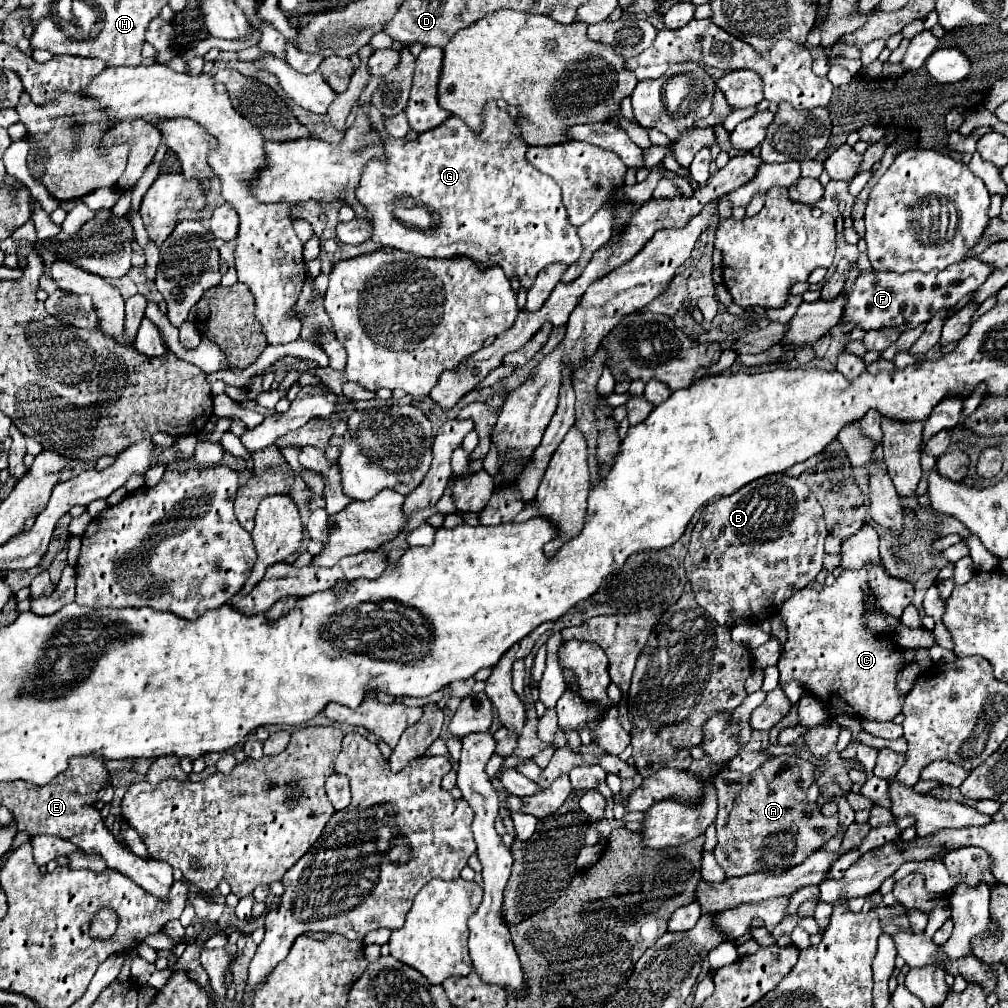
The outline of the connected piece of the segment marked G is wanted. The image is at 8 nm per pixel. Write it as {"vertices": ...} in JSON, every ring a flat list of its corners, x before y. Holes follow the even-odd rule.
{"vertices":[[486,102,484,104,484,110,482,110,482,132,476,134,468,124,464,124,464,120,460,120,458,116,450,116,446,118,440,126,436,128,430,128,422,134,418,134,416,140,408,142,406,138,382,138,382,144,384,144,384,154,382,158,374,158,370,160,366,166,364,166,364,172,362,172,362,178,360,178,360,184,356,188,356,200,358,204,362,204,362,208,366,208,366,220,372,224,372,240,380,246,390,246,390,248,398,248,402,252,410,252,414,256,438,256,438,258,452,258,452,256,468,256,472,258,474,262,478,262,480,266,486,266,486,264,498,264,502,266,504,274,508,278,520,278,522,286,530,288,536,274,548,266,548,264,554,264,554,262,564,262,564,264,572,264,578,260,580,252,582,252,582,244,580,244,580,238,576,234,574,228,570,228,568,224,568,218,566,218,566,208,562,206,562,198,560,198,560,188,558,184,550,178,550,176,544,176,542,172,538,172,534,166,530,166,526,160,524,160,524,152,528,148,528,144,522,140,520,136,520,126,516,122,512,122,512,118,500,110,496,106,496,102],[414,206,420,206,424,208,426,212,430,214,436,214,438,216,438,224,436,226,428,226,428,228,420,228,418,224,410,224,406,220,400,218,400,210,404,208,414,208]]}

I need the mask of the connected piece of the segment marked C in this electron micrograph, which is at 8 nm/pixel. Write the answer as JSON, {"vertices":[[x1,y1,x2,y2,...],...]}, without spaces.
{"vertices":[[866,564,866,568,860,568,860,570,846,570,828,588,822,584,822,576,820,576,820,578,816,578,816,582,822,586,820,590,814,588,812,584,808,584,780,608,780,618,786,628,788,640,784,644,780,660,776,664,780,670,778,686,784,688,790,682,798,682,808,694,812,694,816,700,820,700,826,706,828,716,832,716,832,712,834,712,836,716,846,714,860,722,864,722,864,720,886,722,886,720,894,720,894,716,902,712,906,694,902,694,896,688,896,678,904,670,904,650,892,642,886,642,884,632,878,632,878,630,872,630,866,626,864,594,868,590,866,576,868,576,870,568,872,568,872,564]]}

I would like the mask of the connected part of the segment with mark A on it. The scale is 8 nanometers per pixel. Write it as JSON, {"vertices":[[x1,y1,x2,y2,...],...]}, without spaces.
{"vertices":[[796,754,772,756,752,774,722,770,714,776,720,804,716,816,718,844,714,848,714,856,716,862,724,868,726,878,748,876,756,872,786,872,786,868,802,864,802,860,806,860,810,852,822,848,836,834,838,818,822,816,820,810,816,806,810,806,806,800,806,790,810,788,812,782,814,782,814,766]]}

